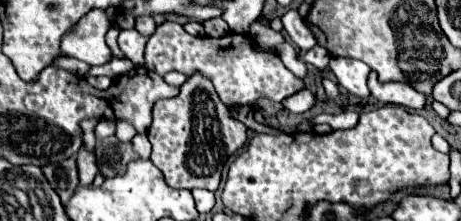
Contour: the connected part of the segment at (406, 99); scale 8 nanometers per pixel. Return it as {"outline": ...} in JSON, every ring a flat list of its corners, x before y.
{"outline":[[376,73,368,75,368,89,370,93,384,104,402,105,410,109,422,109,426,97,412,89,408,83,380,83]]}

